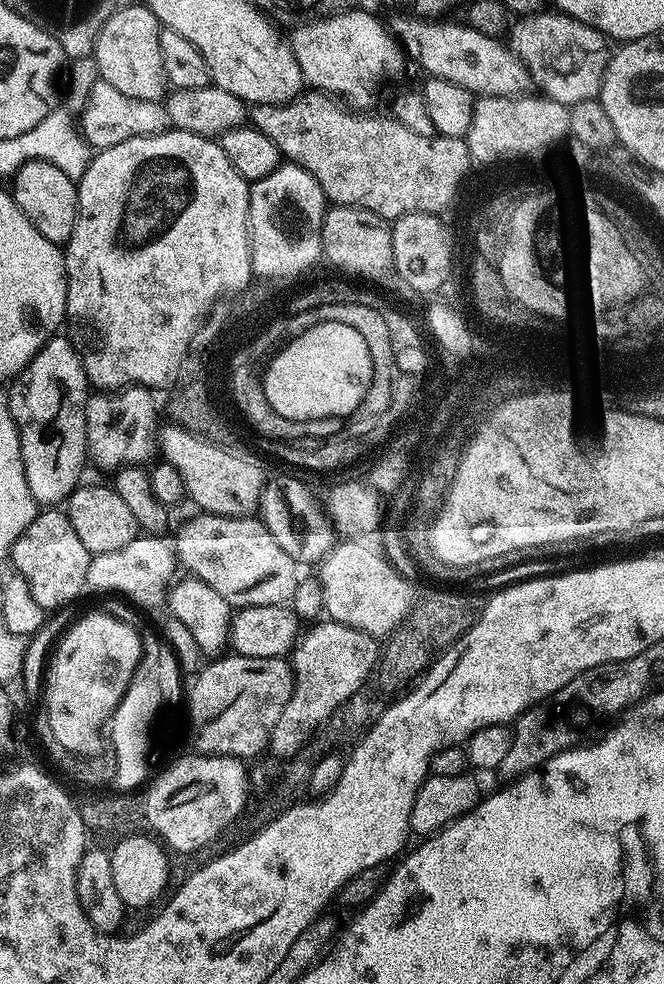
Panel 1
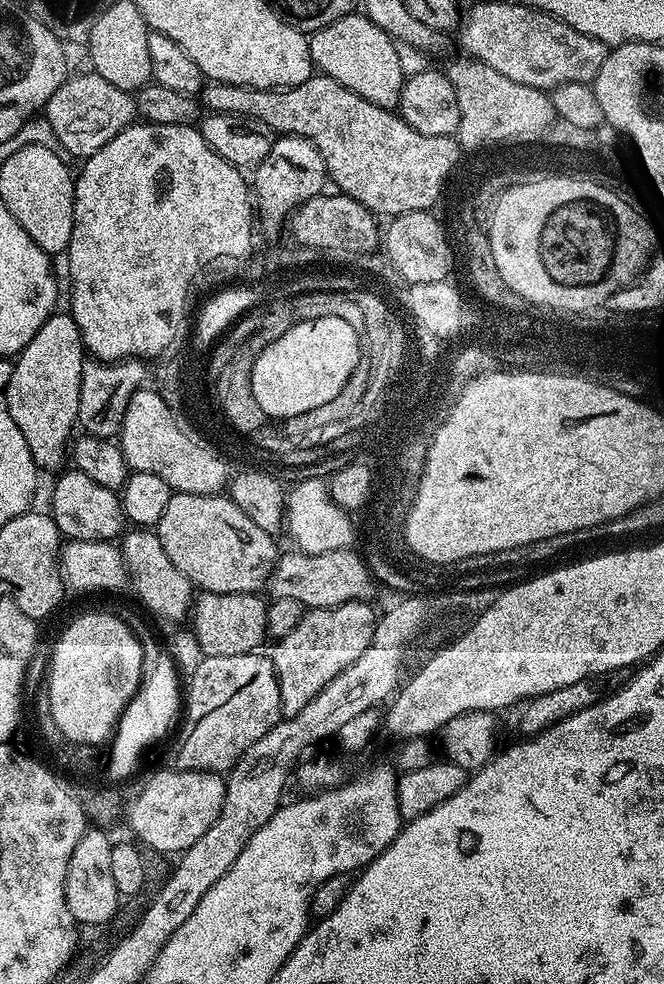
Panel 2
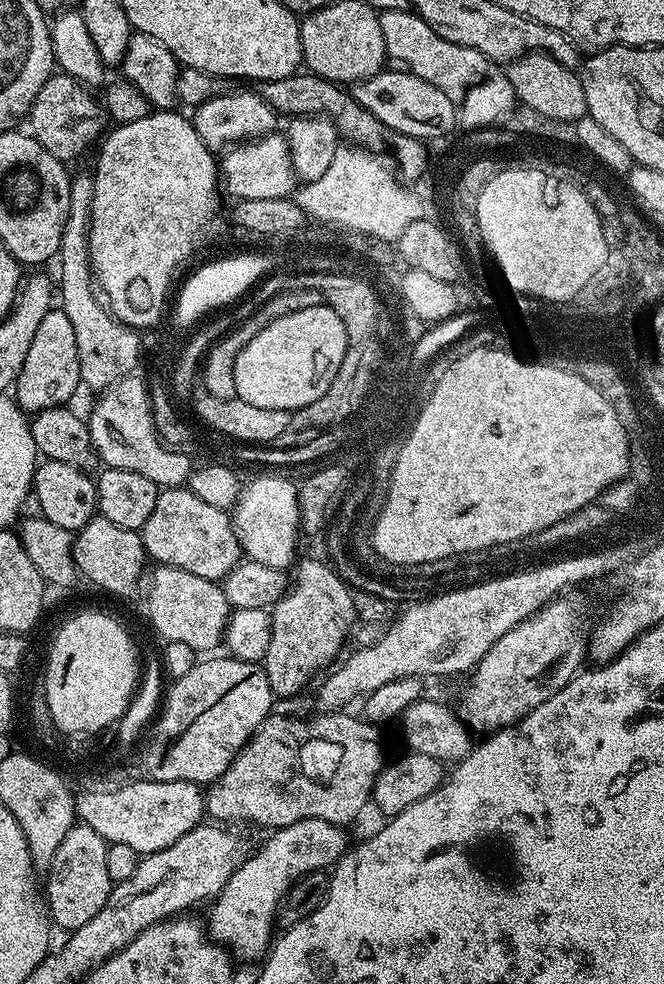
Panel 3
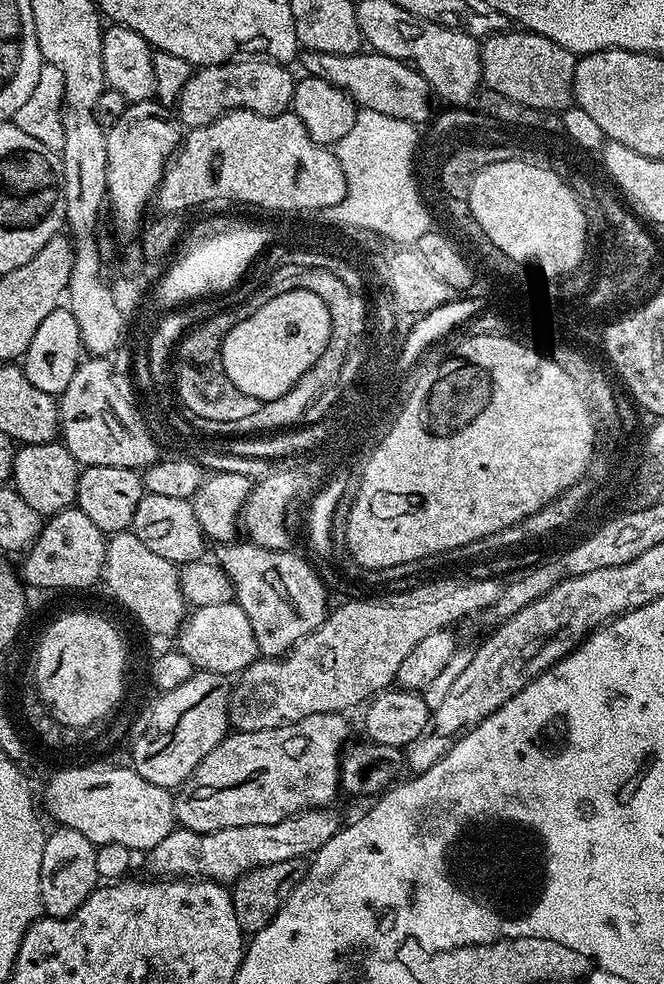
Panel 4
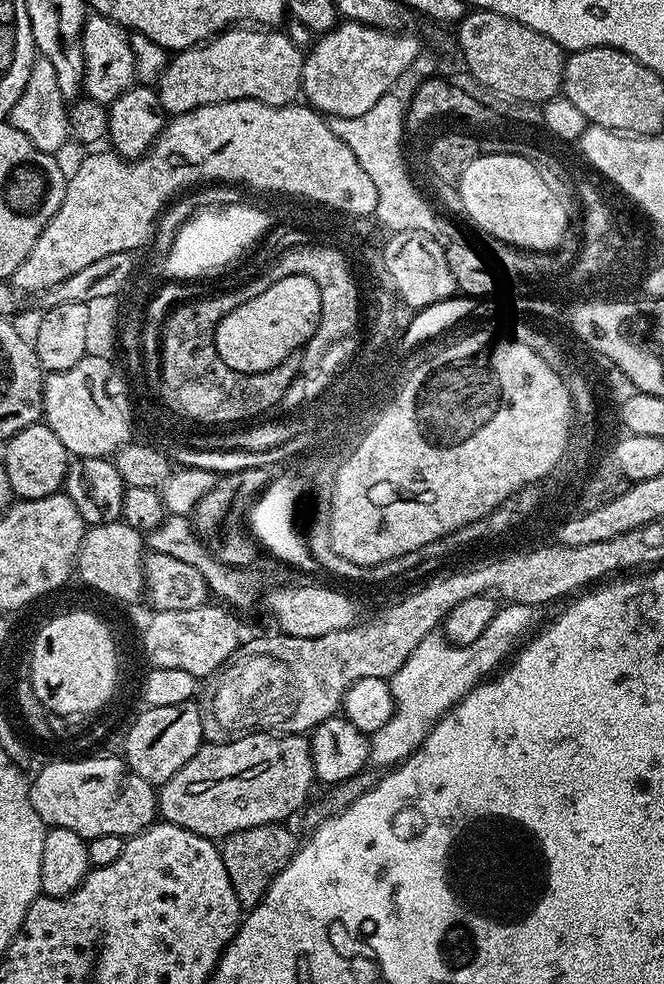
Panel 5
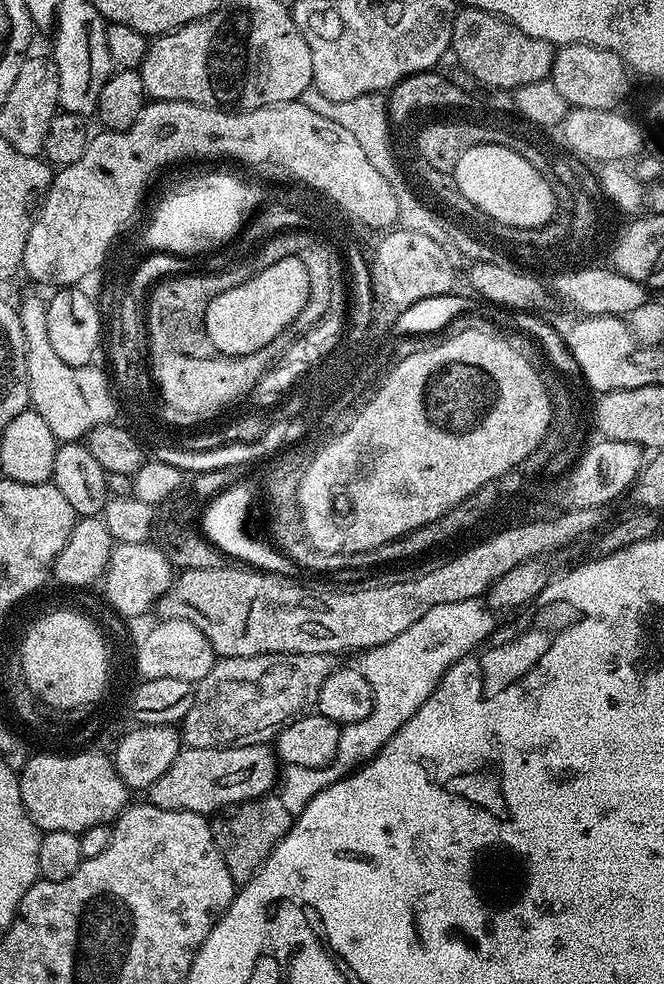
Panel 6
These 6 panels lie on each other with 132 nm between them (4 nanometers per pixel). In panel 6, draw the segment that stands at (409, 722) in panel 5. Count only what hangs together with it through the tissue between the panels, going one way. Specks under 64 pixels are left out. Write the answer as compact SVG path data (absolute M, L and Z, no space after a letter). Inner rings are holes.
M483 599L466 602L446 602L426 610L410 630L402 630L398 638L386 642L377 648L369 648L359 657L358 667L366 678L372 691L372 709L362 722L345 724L340 729L338 754L326 766L307 768L306 766L287 765L278 780L278 795L282 806L290 810L292 817L299 816L310 798L318 798L326 786L338 782L344 776L351 776L362 764L373 760L394 738L394 734L434 694L440 680L464 656L477 651L489 639L488 635L496 628L493 609Z

